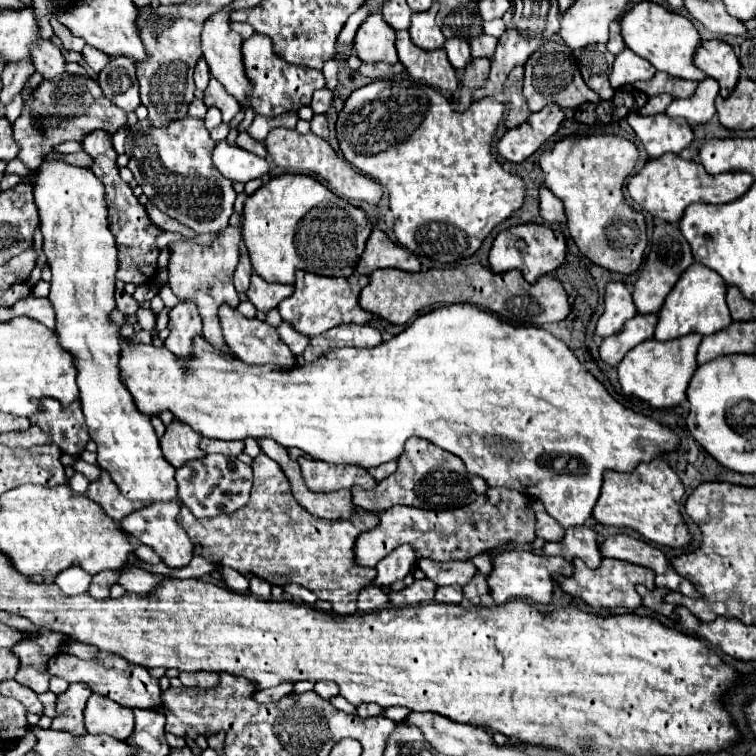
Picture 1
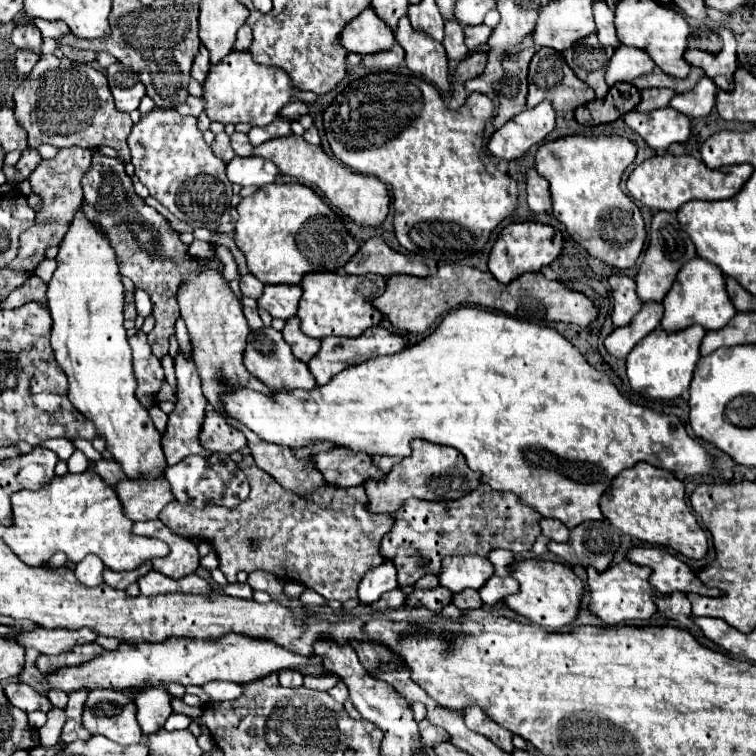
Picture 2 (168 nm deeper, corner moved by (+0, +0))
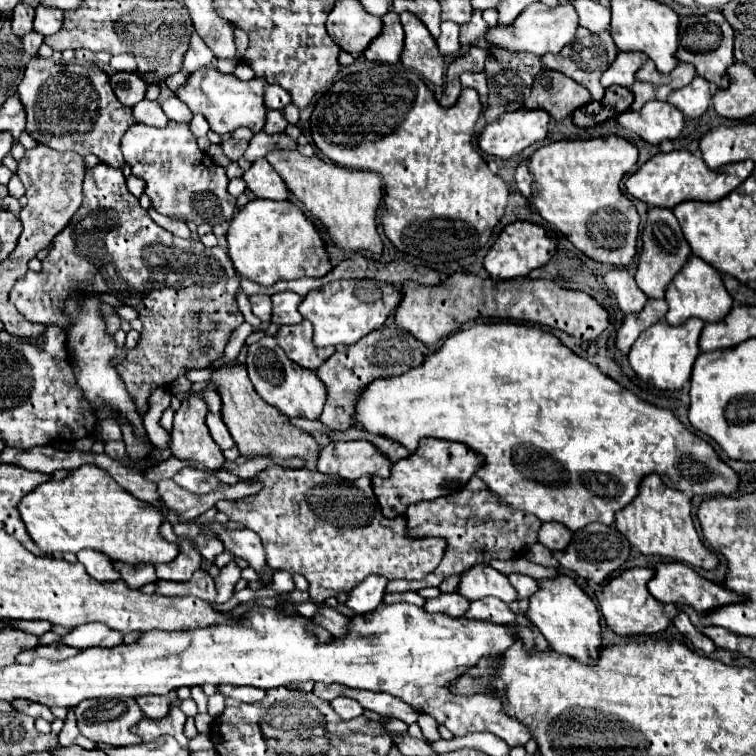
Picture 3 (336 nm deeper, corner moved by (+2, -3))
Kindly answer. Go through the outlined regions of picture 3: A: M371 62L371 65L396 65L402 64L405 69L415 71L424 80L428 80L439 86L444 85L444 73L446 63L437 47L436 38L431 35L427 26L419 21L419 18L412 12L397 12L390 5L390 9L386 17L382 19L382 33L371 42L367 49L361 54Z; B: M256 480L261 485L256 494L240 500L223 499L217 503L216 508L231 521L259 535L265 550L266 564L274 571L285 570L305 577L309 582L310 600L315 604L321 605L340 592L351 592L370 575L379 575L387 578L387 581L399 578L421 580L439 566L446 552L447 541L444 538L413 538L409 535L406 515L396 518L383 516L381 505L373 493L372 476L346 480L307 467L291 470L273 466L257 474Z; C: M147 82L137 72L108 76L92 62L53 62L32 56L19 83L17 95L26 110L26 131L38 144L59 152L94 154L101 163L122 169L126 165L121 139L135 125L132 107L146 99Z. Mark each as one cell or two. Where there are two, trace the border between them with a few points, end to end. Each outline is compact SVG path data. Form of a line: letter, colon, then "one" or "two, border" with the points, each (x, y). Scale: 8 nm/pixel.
A: two, border (400, 12), (399, 20), (403, 30), (403, 45), (399, 56), (400, 63)
B: one
C: two, border (110, 77), (109, 82), (114, 96), (121, 103), (131, 107)

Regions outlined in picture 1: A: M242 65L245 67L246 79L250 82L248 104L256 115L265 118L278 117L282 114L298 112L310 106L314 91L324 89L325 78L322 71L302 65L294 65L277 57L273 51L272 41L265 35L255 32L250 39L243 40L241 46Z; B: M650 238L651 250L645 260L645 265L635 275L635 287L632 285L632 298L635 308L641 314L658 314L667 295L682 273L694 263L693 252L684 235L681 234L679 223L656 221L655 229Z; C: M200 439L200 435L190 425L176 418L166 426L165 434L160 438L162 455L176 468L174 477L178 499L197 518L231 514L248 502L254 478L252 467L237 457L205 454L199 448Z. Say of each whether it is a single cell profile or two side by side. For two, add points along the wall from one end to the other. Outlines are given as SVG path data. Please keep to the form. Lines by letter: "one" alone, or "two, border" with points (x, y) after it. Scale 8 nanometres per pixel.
A: one
B: one
C: two, border (206, 454), (193, 458), (176, 468)

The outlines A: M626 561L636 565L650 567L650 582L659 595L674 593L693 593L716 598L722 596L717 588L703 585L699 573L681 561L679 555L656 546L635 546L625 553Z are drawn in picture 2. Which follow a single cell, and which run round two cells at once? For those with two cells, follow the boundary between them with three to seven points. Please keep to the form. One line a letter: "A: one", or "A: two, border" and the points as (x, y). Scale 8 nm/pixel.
A: one

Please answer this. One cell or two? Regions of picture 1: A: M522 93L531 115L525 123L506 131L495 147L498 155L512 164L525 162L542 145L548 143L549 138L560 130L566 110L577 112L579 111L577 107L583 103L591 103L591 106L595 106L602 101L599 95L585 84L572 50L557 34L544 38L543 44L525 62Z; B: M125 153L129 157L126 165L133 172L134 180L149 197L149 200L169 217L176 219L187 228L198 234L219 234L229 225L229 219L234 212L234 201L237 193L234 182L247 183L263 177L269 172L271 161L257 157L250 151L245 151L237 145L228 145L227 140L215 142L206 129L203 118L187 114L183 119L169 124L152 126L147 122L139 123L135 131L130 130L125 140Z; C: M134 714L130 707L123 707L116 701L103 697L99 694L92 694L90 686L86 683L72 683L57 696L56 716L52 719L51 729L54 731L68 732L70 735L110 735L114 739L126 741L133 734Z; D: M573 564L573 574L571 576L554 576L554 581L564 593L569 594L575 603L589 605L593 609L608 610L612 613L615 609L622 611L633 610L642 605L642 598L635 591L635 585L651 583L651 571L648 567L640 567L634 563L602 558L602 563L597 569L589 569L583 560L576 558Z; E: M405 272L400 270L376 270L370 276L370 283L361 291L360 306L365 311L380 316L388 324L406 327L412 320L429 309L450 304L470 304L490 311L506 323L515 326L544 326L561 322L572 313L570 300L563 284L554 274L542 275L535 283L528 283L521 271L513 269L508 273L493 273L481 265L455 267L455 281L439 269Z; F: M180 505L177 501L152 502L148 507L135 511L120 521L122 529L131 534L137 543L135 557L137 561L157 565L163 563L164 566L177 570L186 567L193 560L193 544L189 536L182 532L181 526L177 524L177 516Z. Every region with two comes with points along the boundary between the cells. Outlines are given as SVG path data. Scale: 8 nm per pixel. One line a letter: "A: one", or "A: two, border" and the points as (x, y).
A: two, border (564, 111), (557, 104), (549, 103), (539, 110), (531, 112)
B: two, border (216, 142), (213, 148), (213, 164), (233, 182)
C: two, border (91, 693), (86, 700), (82, 714), (83, 723), (88, 732)
D: one
E: one
F: two, border (139, 544), (148, 546), (162, 561)

